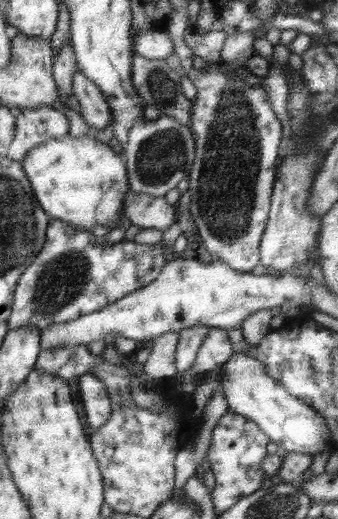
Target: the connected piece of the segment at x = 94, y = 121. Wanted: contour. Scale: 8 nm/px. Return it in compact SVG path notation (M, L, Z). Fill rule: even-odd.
M76 68L72 82L73 94L81 105L82 119L94 133L102 131L111 122L111 111L104 101L100 88L94 82L90 82L88 76L80 72L80 68Z

